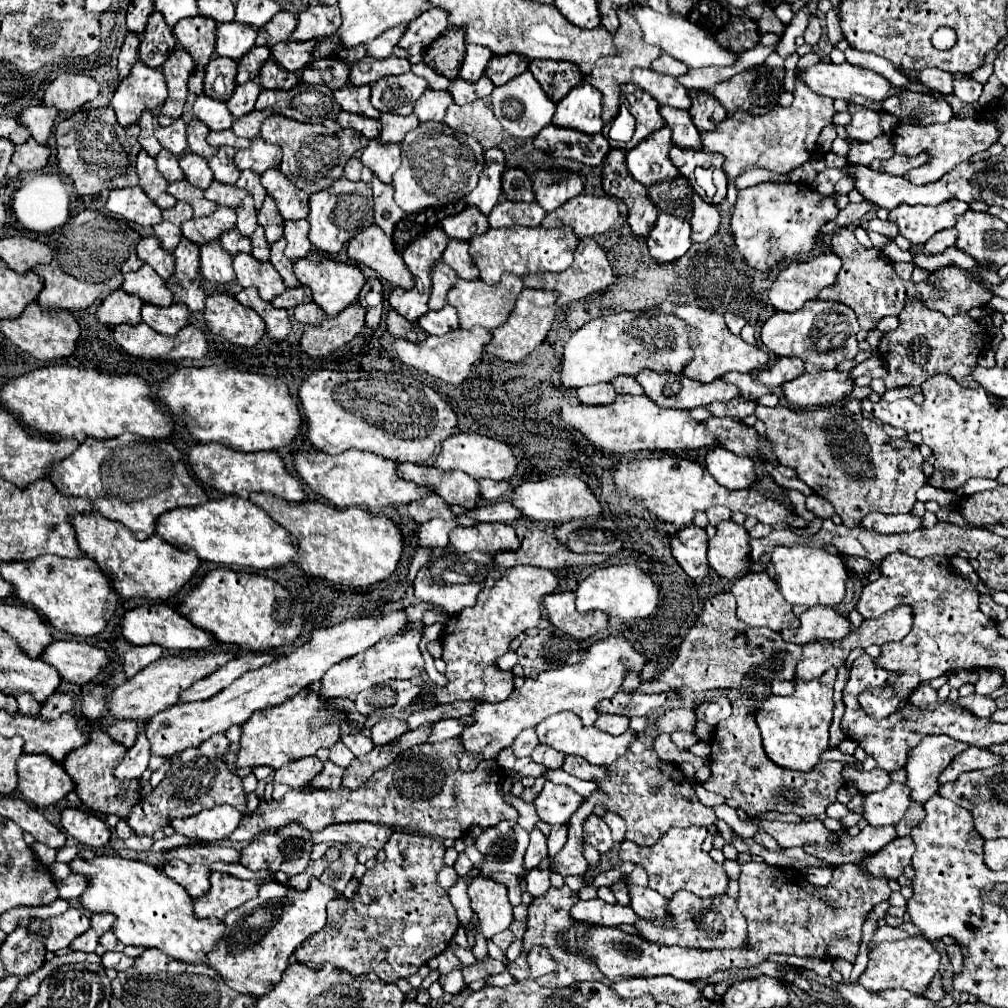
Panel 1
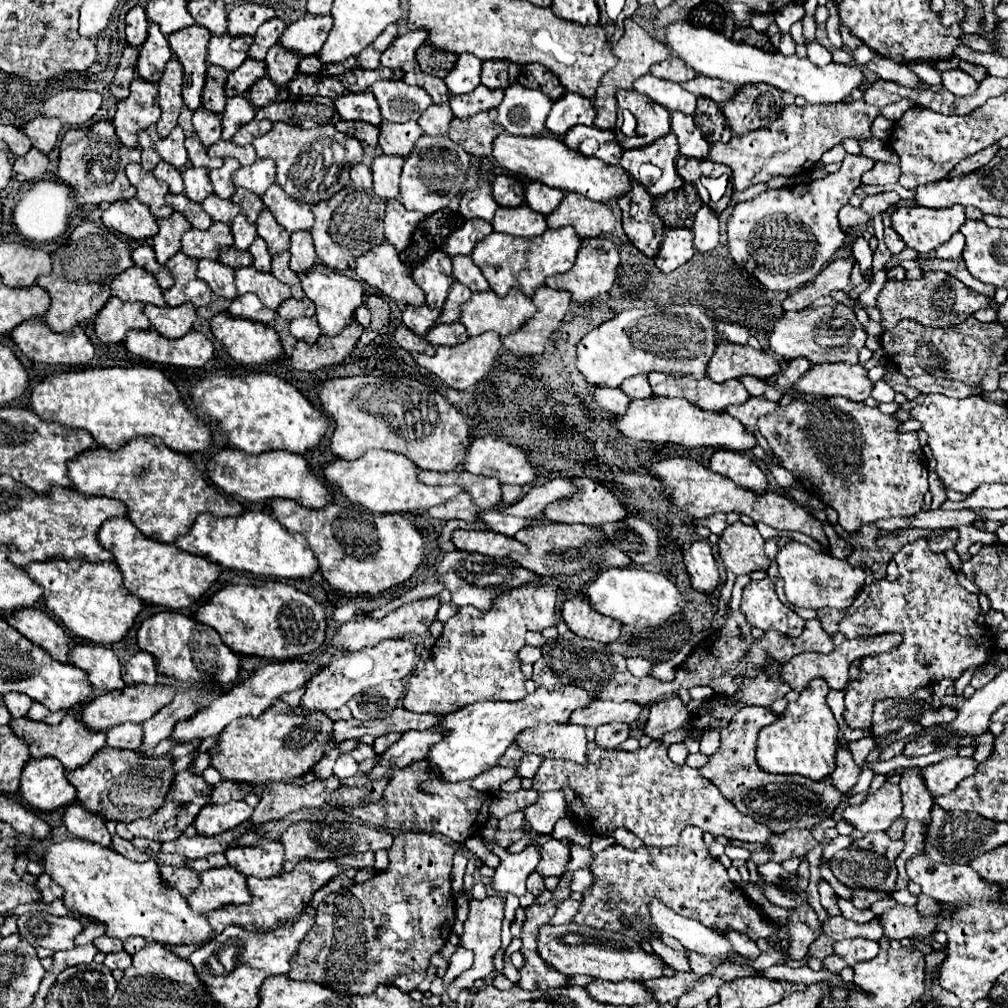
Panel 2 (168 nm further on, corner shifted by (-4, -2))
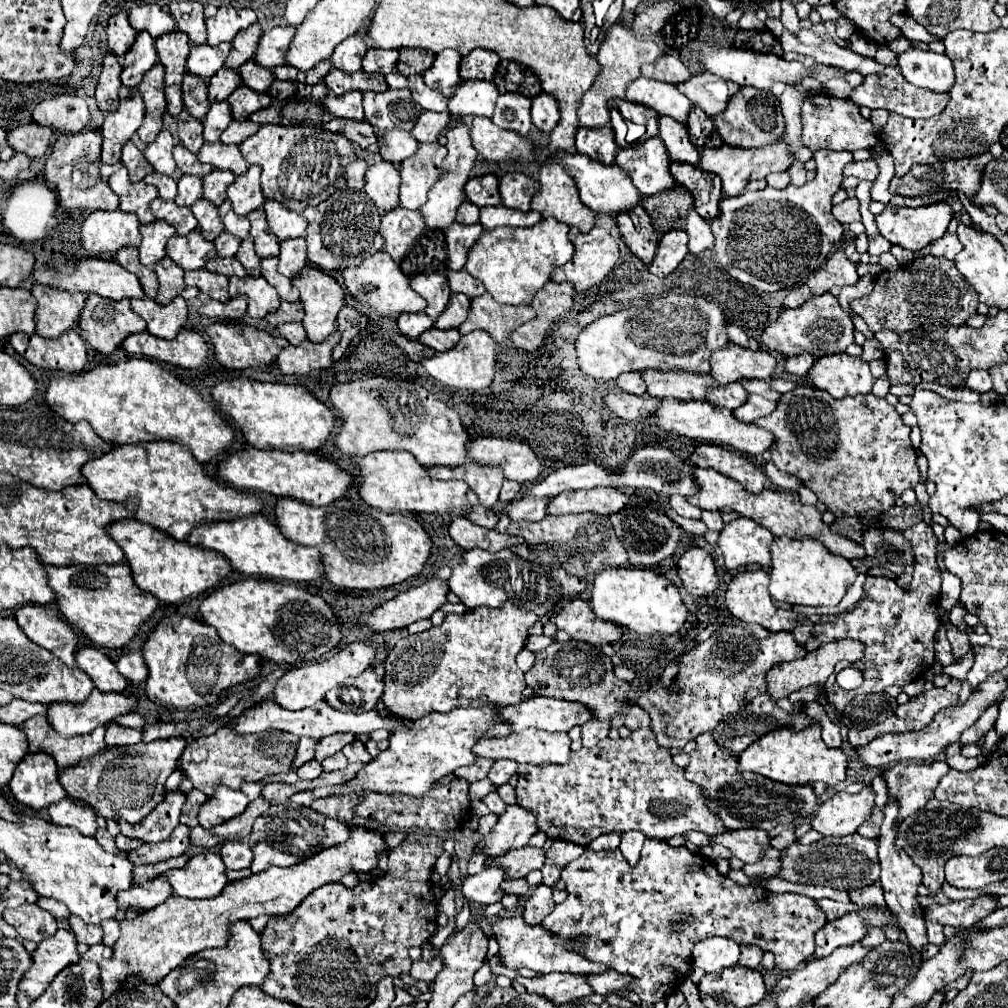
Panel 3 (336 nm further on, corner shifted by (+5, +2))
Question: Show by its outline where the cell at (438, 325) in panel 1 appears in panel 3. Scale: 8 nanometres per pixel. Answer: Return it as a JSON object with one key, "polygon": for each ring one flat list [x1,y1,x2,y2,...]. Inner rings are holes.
{"polygon":[[430,328,426,330,422,336,418,336,418,340,438,352,450,350,458,340,460,340,460,332,458,330,438,330,438,328]]}

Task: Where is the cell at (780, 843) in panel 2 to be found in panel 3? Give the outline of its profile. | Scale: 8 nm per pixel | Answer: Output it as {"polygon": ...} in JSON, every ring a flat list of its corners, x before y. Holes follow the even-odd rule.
{"polygon":[[746,828,746,830,732,830,726,834,718,834,712,838,712,842,726,846,728,850,732,850,732,854,746,862,746,864,754,864,758,860,764,858,766,850,770,850,770,834,766,830,758,830,758,828]]}

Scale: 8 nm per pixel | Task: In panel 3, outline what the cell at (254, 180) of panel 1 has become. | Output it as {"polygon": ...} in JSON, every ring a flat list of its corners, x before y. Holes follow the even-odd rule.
{"polygon":[[226,200,220,208,220,216,222,216,222,222,226,226,226,232,234,234,236,238,244,240,248,236,248,230,250,230,250,222,246,216,238,216,236,212,232,212,234,208,230,208,230,202]]}

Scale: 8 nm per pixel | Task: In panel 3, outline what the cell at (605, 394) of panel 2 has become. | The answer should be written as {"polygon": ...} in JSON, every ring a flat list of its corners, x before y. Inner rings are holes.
{"polygon":[[622,390,604,396,606,408,626,422,640,422,658,408,658,400,652,396,634,396]]}

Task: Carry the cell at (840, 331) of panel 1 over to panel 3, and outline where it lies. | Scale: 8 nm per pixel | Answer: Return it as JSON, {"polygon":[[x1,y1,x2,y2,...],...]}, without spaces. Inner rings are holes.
{"polygon":[[830,292,816,296,814,300,808,300,796,310,784,308,780,316,762,332,764,348,778,352,782,356,794,356,794,354,808,352,814,358,820,358,820,356,844,352,852,342,854,342,852,318,840,308,836,296,832,296]]}

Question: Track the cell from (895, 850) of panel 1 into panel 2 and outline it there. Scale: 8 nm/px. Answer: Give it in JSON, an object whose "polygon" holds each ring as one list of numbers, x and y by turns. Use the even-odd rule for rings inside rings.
{"polygon":[[885,832,865,834,859,840,853,840,849,848,837,852,829,860,829,868,835,874,839,882,843,882,847,888,867,888,867,890,879,890,879,892,893,892,895,880,897,880,897,868,895,858,903,850,901,840,891,840]]}

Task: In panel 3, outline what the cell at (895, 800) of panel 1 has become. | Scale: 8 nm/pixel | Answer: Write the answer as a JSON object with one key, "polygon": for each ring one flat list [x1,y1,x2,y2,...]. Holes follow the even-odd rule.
{"polygon":[[864,786,858,794,838,792,824,804,820,804,812,828,822,832,824,836,848,836,862,826,874,810,874,790,872,786]]}

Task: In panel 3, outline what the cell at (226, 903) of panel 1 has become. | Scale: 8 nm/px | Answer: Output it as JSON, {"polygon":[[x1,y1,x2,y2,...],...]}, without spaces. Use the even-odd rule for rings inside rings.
{"polygon":[[204,850,194,854,184,868,168,870,166,878,170,880,174,894,182,898,210,898,218,896,226,886,226,866,222,858,212,852]]}

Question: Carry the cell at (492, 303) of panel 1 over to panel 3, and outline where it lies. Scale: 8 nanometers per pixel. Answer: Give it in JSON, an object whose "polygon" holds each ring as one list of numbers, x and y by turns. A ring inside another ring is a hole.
{"polygon":[[488,292,472,298,470,316,460,324,458,332,468,334,472,330,486,330,496,342,504,342,514,328,536,316,532,306,508,306,498,304]]}

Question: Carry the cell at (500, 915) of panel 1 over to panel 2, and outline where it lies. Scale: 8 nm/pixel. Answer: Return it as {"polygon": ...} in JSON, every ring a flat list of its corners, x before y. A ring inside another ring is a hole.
{"polygon":[[487,896,481,902,479,900,471,900,471,904,469,904,469,916,463,922,463,934,459,938,459,944,475,954,475,962,473,962,473,966,467,972,463,972,457,980,453,980,449,984,447,994,449,994,449,998,453,1002,457,1000,457,996,459,996,461,990,471,990,473,982,477,978,485,978,485,976,489,976,495,970,493,958,495,958,497,950,501,948,501,922,503,922,503,900,499,896]]}

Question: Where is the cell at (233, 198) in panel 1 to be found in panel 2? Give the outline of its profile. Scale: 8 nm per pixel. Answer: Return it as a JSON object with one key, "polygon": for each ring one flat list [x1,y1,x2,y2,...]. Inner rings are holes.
{"polygon":[[211,194,201,206,213,218,213,222,223,222,227,226,231,226,233,218,239,214,239,208,235,208,231,200,219,200,219,196,215,194]]}

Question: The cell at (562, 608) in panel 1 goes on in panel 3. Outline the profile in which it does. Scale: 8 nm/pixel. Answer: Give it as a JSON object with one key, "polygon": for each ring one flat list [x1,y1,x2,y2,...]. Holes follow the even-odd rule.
{"polygon":[[574,598,556,616,556,626,566,630,572,638,590,642,594,646,604,646,620,640,622,628,616,622,602,620,594,614,586,600]]}

